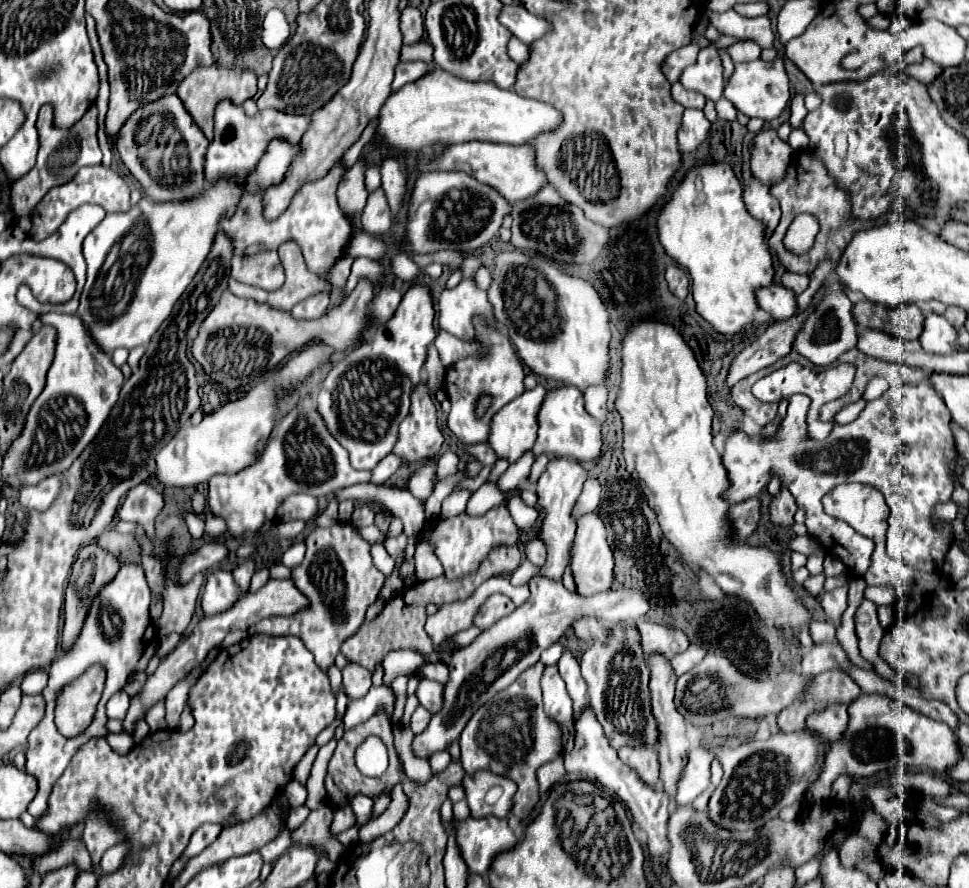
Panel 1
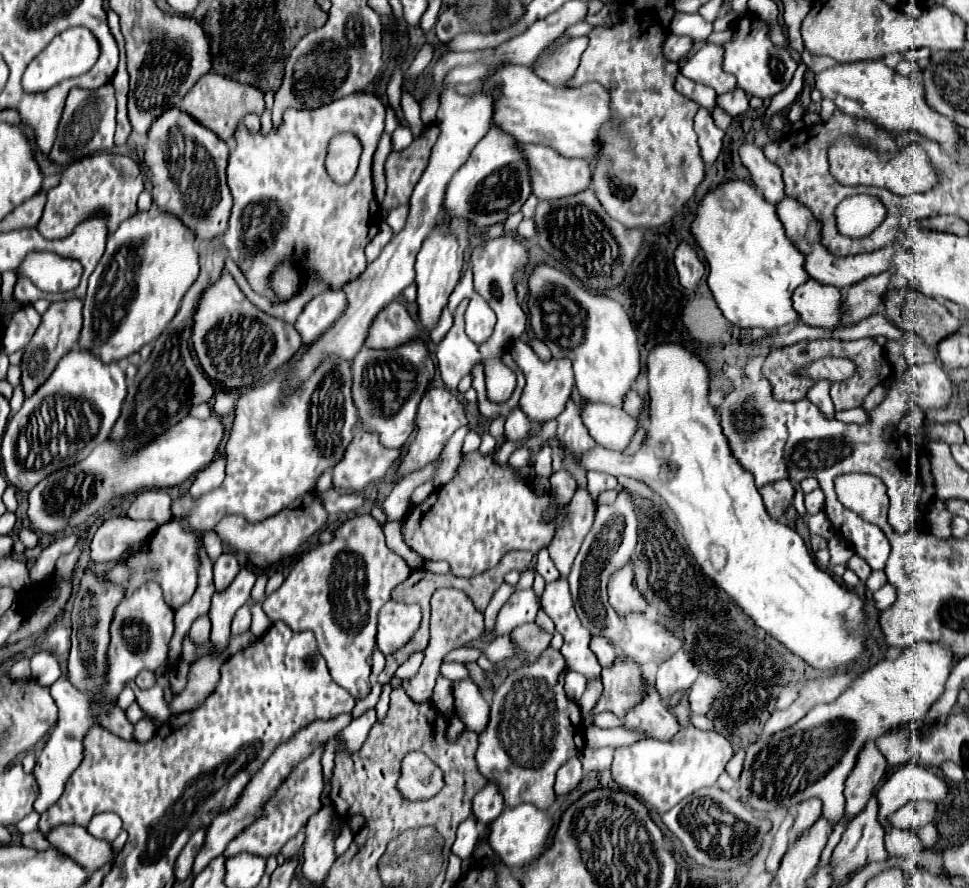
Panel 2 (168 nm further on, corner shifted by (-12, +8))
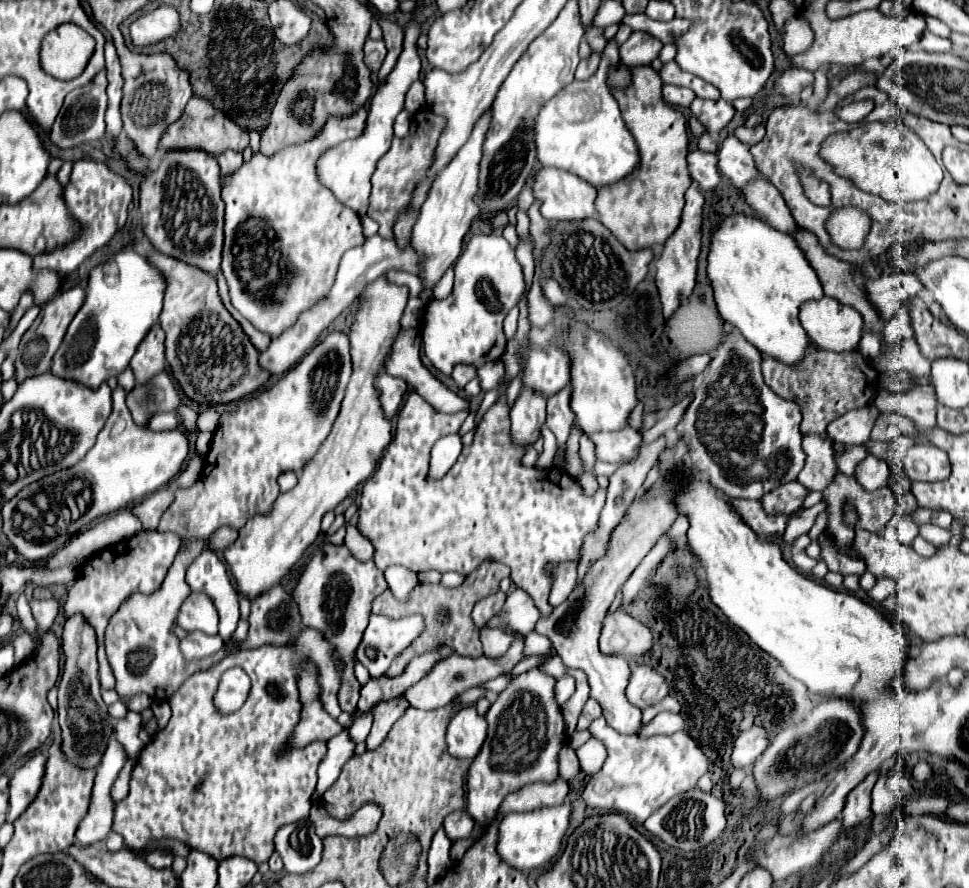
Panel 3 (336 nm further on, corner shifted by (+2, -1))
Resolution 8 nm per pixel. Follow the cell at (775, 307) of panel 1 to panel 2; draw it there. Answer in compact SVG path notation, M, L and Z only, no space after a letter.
M810 279L804 285L800 285L800 289L796 289L792 299L794 299L794 309L800 313L806 325L822 329L844 327L842 289Z

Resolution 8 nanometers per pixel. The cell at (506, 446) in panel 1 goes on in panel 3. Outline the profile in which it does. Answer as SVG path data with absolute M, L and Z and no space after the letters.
M552 346L548 348L548 352L534 348L528 356L522 384L534 392L544 394L544 398L548 400L550 394L556 394L568 384L568 378L570 360L560 348Z

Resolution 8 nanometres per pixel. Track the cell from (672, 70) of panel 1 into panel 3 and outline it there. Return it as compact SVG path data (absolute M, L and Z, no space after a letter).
M632 32L630 38L620 46L620 60L626 66L642 66L650 64L658 58L662 50L662 42L646 32Z

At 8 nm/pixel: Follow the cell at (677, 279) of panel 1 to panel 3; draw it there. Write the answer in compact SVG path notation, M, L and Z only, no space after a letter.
M692 182L692 186L686 190L686 206L682 210L682 218L678 224L678 230L664 242L664 250L660 258L656 260L656 286L660 292L662 300L662 310L664 318L668 318L680 304L686 300L696 282L696 264L698 264L698 254L700 254L700 224L702 224L702 204L704 198L698 192L698 184Z

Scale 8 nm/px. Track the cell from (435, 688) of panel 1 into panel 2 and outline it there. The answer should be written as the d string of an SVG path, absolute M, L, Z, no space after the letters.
M456 681L456 715L462 719L466 729L482 733L488 725L490 703L480 693L474 681Z

